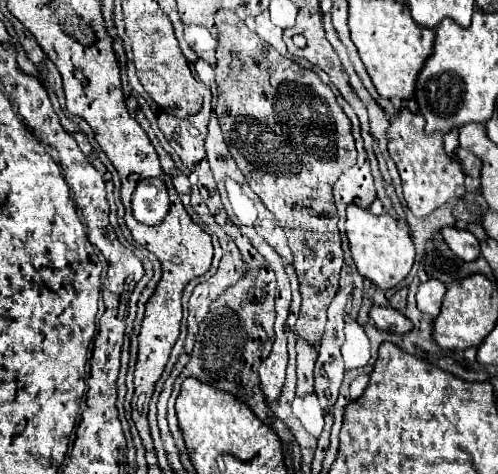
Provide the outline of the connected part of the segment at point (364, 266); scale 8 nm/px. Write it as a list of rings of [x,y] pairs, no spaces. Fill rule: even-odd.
[[[348,205],[344,225],[354,265],[362,277],[372,281],[380,289],[392,289],[410,273],[414,263],[414,245],[410,233],[406,229],[400,229],[394,217],[390,217],[388,213],[376,217],[368,209],[360,209],[358,205]]]

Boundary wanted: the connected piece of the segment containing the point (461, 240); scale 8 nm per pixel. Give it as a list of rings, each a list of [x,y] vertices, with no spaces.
[[[444,227],[442,237],[448,243],[448,247],[466,261],[474,261],[480,257],[480,241],[468,231],[458,227]]]

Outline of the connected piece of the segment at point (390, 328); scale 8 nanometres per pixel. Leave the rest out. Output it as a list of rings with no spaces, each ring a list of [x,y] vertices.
[[[372,305],[370,309],[370,319],[374,321],[374,325],[382,331],[388,333],[406,333],[410,331],[412,323],[396,309],[392,307],[380,307],[380,305]]]

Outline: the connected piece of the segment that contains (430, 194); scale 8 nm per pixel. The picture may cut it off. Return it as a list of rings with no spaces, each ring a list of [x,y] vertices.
[[[400,109],[396,119],[388,127],[388,151],[398,167],[408,209],[416,217],[428,217],[436,207],[446,205],[446,201],[456,201],[466,193],[464,173],[458,163],[450,155],[446,155],[442,147],[442,135],[422,135],[422,131],[422,115],[408,109]]]

